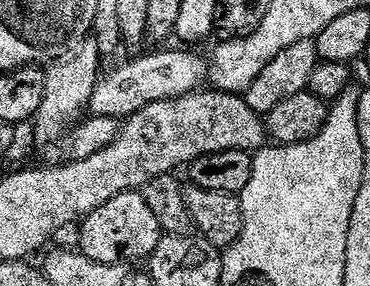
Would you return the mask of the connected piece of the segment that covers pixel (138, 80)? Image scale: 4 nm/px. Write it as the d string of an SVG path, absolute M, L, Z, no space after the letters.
M155 49L152 55L143 55L140 59L135 59L132 63L127 63L124 67L116 69L112 75L104 74L99 80L99 84L95 86L95 92L91 98L91 106L89 108L92 116L101 118L115 118L120 121L126 121L131 116L137 114L141 109L145 109L149 105L153 105L157 101L169 101L177 97L185 97L193 94L194 91L200 90L204 86L205 80L209 75L209 67L199 55L194 55L194 50L183 49L187 51L163 51L167 49Z

